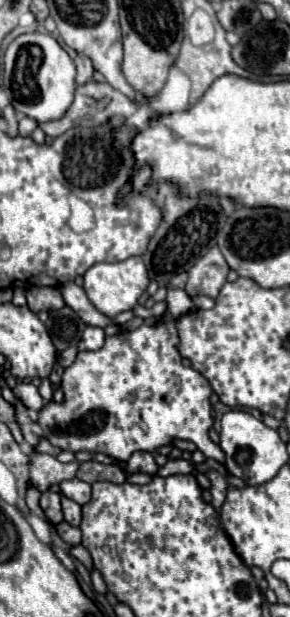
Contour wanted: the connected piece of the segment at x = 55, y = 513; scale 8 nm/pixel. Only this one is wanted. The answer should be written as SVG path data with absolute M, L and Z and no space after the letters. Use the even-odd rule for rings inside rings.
M42 492L42 498L40 498L40 506L46 514L46 518L52 522L52 524L60 524L64 520L64 514L62 514L62 504L60 504L60 494L58 492Z

